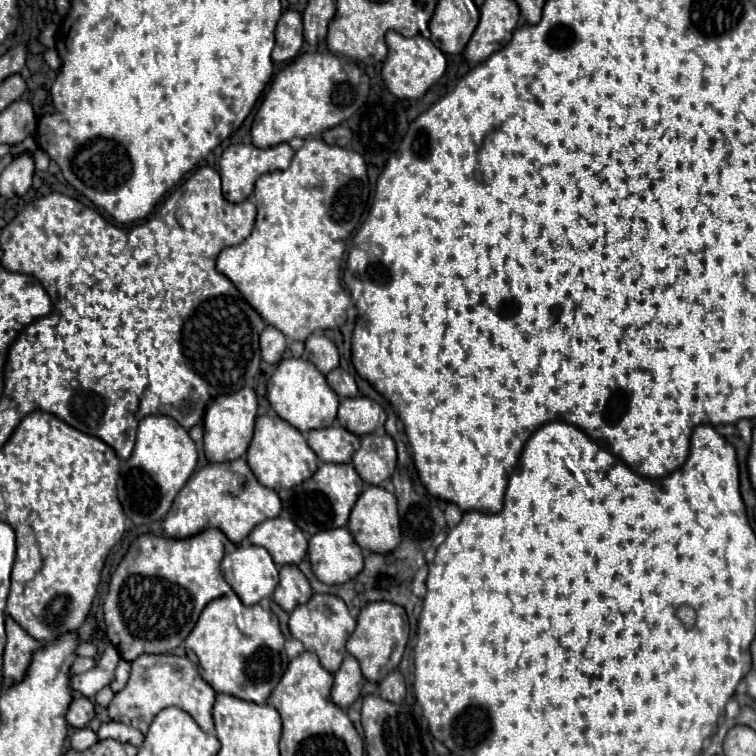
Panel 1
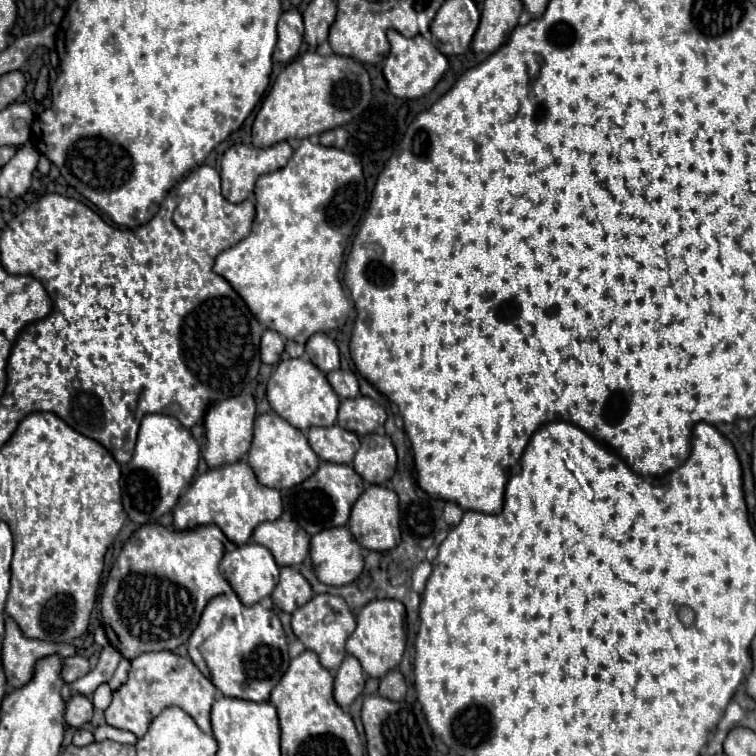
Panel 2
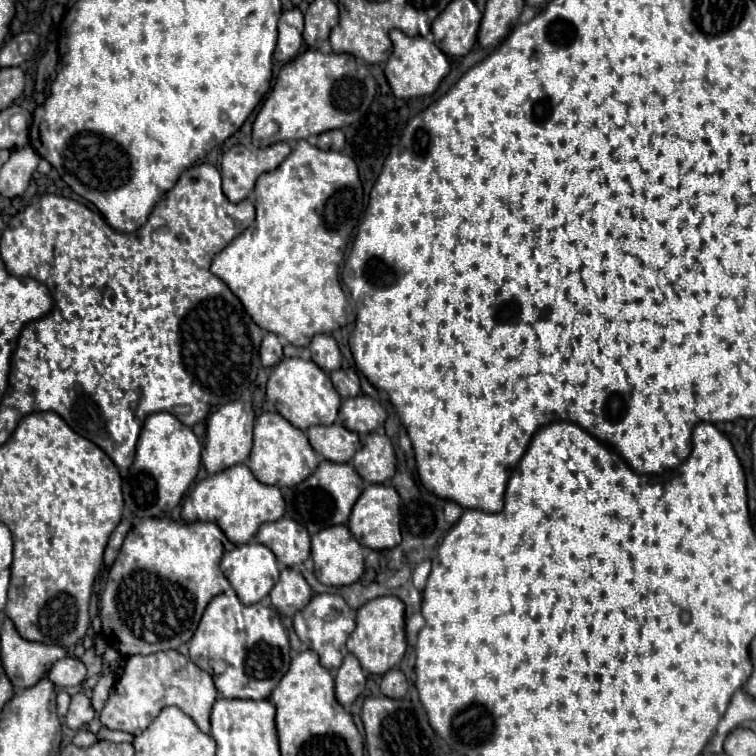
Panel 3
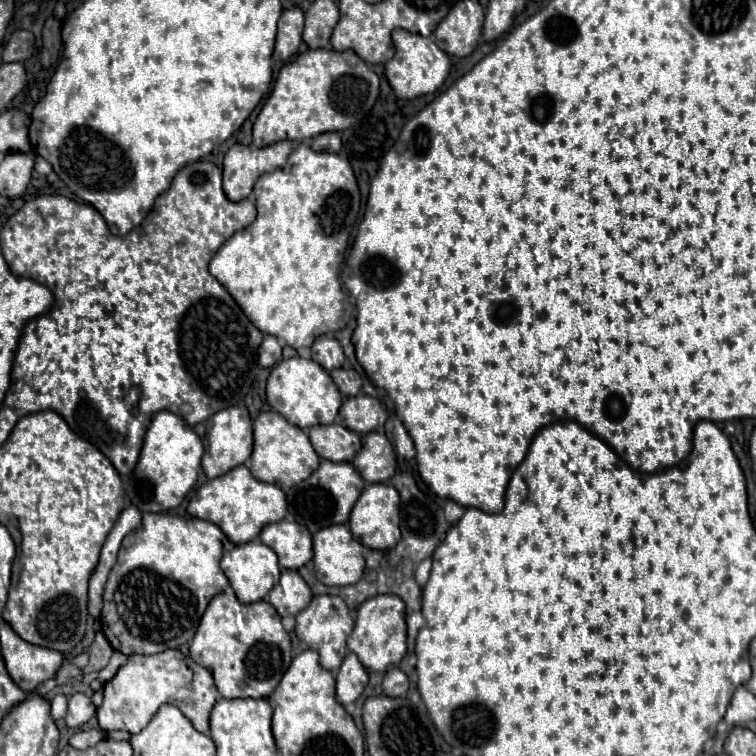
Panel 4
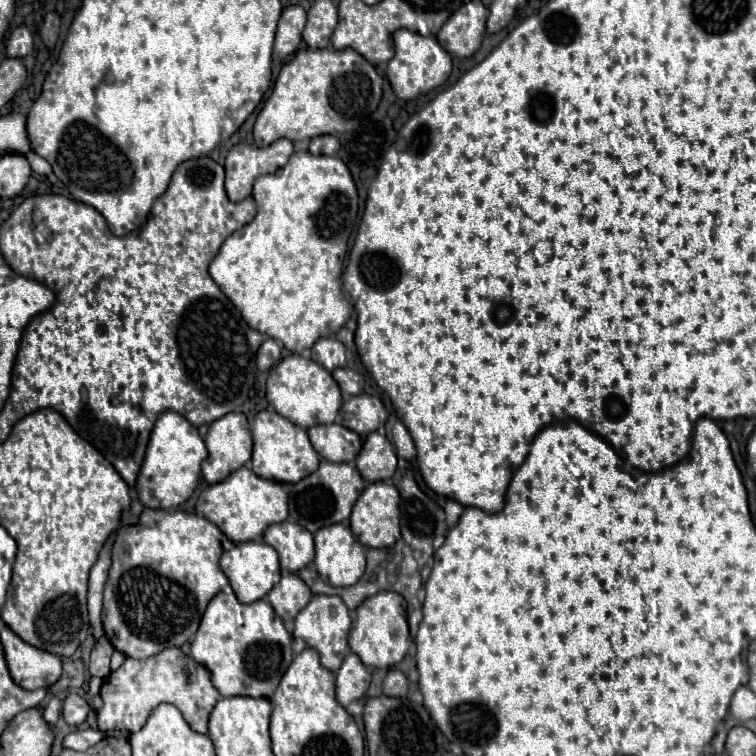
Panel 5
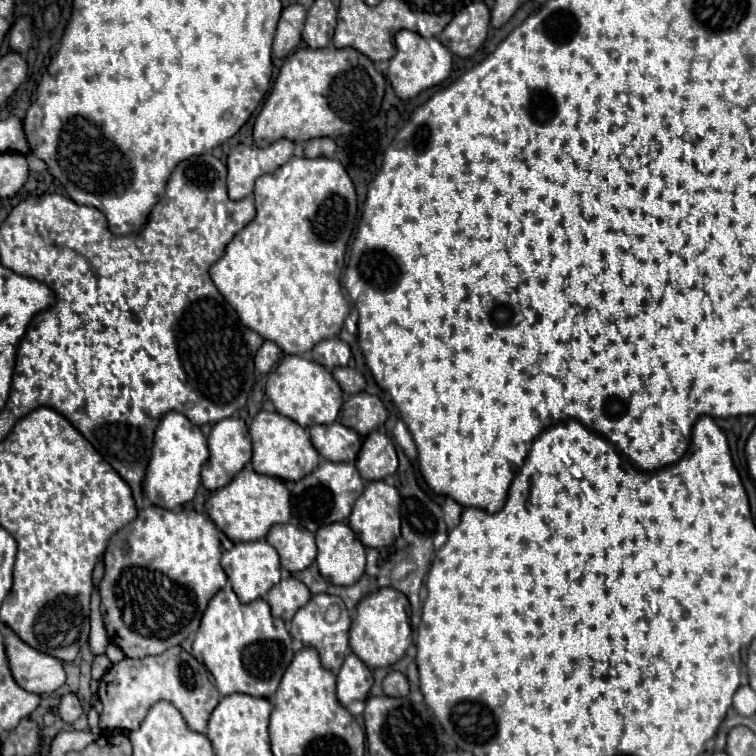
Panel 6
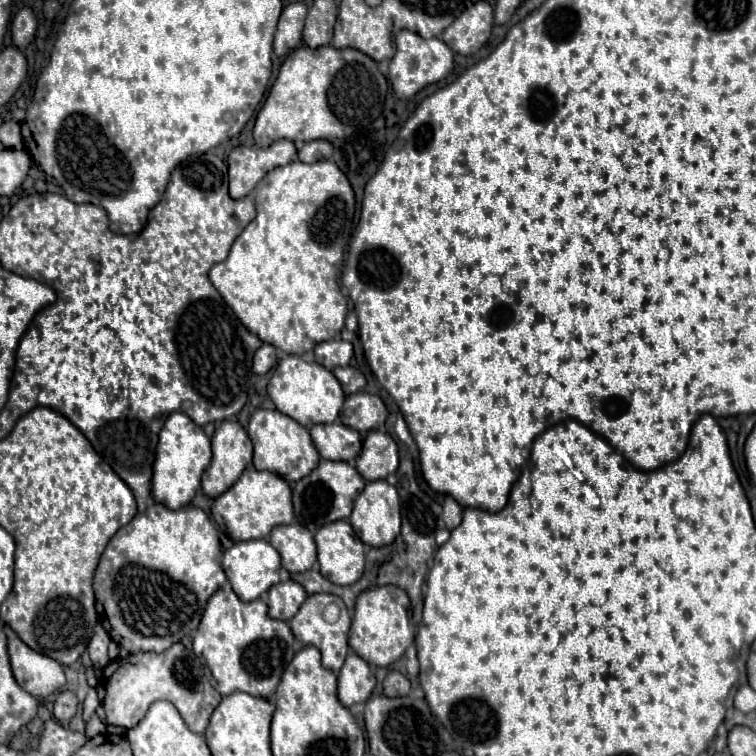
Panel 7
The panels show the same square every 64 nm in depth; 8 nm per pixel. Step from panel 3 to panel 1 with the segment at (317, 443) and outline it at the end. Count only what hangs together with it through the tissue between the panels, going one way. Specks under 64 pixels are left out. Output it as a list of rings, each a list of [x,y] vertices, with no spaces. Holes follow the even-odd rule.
[[[336,424],[320,430],[310,430],[306,434],[306,440],[322,462],[334,464],[348,464],[354,452],[360,448],[358,436]]]

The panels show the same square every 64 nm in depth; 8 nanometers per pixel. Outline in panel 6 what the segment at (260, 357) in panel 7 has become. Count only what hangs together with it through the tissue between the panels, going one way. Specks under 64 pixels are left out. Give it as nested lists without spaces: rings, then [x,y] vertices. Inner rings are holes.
[[[266,340],[254,356],[254,366],[260,374],[268,374],[272,366],[278,362],[278,358],[280,358],[280,348],[274,342]]]

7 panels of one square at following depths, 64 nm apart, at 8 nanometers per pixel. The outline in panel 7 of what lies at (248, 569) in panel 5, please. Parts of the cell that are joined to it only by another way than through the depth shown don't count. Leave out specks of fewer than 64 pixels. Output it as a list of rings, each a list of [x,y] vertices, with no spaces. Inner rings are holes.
[[[248,540],[248,542],[236,542],[232,548],[224,552],[222,568],[228,576],[228,582],[232,584],[232,590],[240,596],[240,600],[250,602],[260,598],[272,584],[280,580],[280,554],[268,540]]]

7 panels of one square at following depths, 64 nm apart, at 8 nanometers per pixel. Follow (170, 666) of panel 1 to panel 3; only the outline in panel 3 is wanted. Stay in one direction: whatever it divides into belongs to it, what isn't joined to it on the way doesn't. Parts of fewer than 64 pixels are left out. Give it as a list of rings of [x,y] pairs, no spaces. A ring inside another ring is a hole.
[[[178,650],[130,656],[100,712],[100,720],[102,726],[110,730],[124,730],[138,736],[148,728],[148,724],[160,714],[164,706],[178,706],[204,734],[210,734],[210,710],[216,702],[216,696],[218,692],[212,684],[212,678]]]

